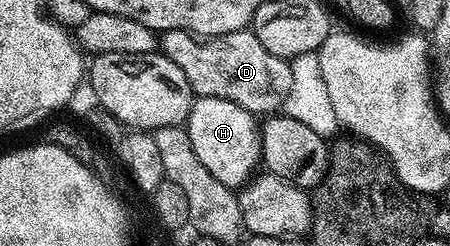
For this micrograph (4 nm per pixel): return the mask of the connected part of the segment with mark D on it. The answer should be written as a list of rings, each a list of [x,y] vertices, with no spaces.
[[[252,30],[198,38],[191,32],[160,33],[159,48],[175,62],[198,97],[214,96],[235,102],[254,114],[273,114],[284,105],[291,88],[290,61],[271,54]]]

